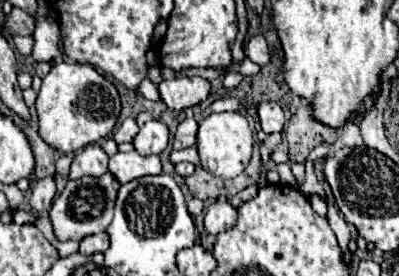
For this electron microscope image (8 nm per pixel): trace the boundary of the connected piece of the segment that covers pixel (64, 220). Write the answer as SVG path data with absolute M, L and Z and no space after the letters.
M104 173L102 177L82 177L76 181L68 181L64 191L54 197L52 209L50 209L50 219L54 225L54 233L60 241L66 239L84 239L86 235L100 233L104 231L114 215L114 203L118 197L120 183L112 173Z

